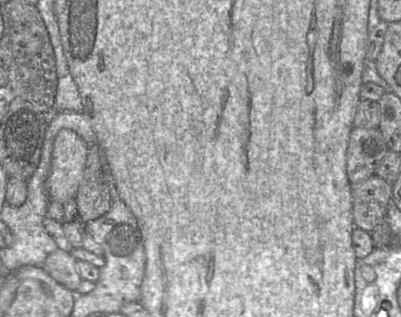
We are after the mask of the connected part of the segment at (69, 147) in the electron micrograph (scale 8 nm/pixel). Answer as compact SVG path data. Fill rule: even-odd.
M61 129L55 140L51 167L45 181L45 190L50 201L64 204L75 198L82 182L88 156L84 140L70 129Z

